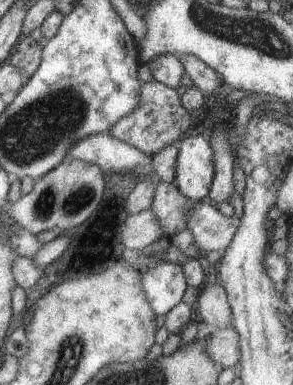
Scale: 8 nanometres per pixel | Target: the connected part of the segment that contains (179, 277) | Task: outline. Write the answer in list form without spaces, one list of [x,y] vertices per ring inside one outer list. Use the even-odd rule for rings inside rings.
[[[167,262],[143,268],[141,286],[155,316],[165,315],[183,300],[186,284],[182,266]]]

